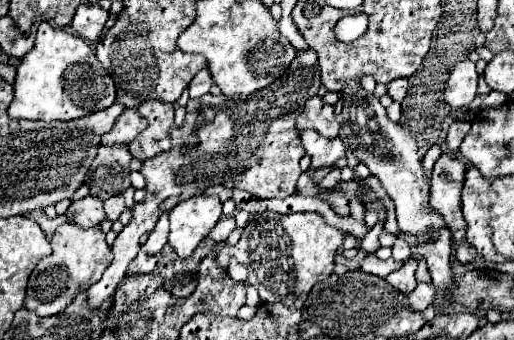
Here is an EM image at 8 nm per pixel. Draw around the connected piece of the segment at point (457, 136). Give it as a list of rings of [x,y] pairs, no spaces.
[[[455,120],[451,124],[451,128],[447,132],[447,146],[449,146],[449,150],[455,152],[459,148],[459,144],[465,138],[465,134],[469,132],[469,128],[471,128],[471,122],[467,122],[467,120]]]

